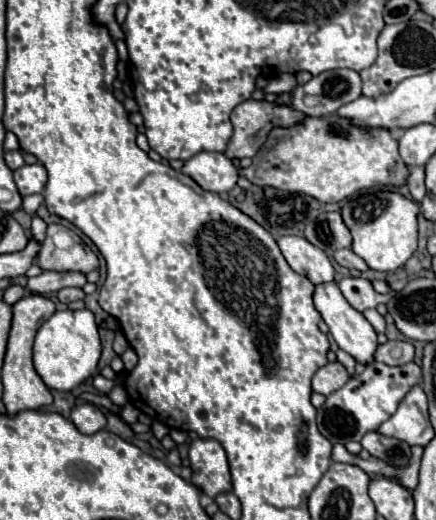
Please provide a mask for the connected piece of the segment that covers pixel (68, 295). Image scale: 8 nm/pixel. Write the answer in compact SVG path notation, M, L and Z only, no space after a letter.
M63 288L63 290L59 290L57 296L63 304L67 304L67 302L73 302L73 300L83 300L85 292L81 288Z

